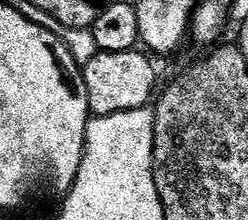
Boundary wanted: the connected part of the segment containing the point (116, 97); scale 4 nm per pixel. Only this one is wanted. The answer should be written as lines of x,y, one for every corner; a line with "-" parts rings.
139,48
125,52
98,52
95,54
88,63
81,66
88,111
96,118
104,118
117,112
129,112
147,106
156,93
155,66
150,60
152,61

